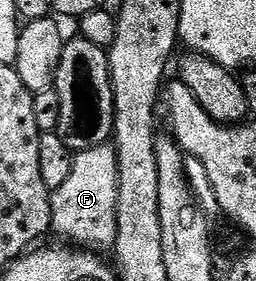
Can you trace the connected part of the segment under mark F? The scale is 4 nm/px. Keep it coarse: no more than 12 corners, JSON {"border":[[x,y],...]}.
{"border":[[75,154],[51,190],[52,229],[92,251],[116,243],[118,159]]}

